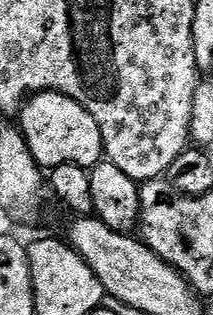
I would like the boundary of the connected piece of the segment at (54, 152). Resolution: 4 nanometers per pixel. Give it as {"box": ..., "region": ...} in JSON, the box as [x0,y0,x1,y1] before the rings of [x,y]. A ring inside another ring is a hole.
{"box":[17,91,104,169],"region":[[[56,91],[32,94],[17,116],[17,126],[40,168],[54,169],[72,163],[90,169],[104,158],[103,138],[97,121],[93,121],[90,113],[67,95]]]}

